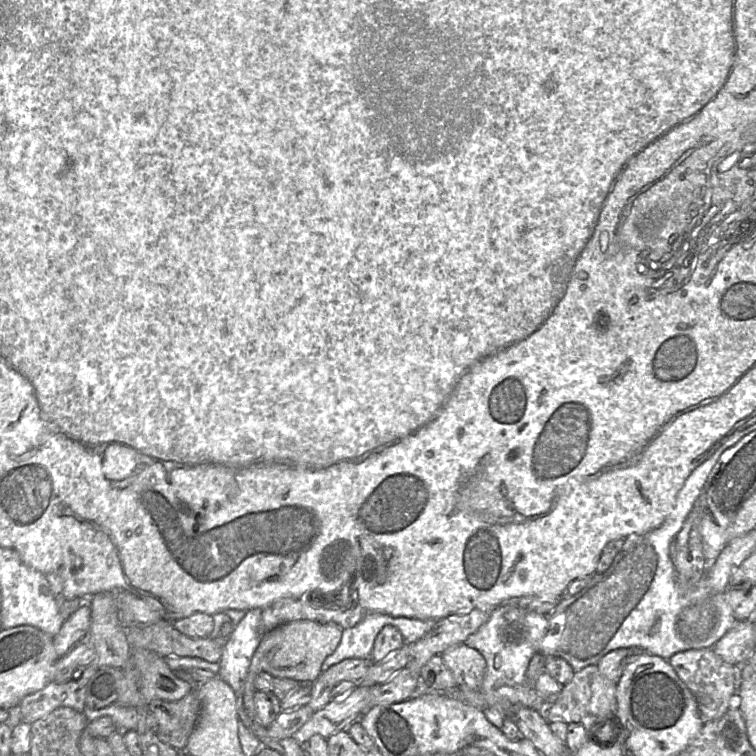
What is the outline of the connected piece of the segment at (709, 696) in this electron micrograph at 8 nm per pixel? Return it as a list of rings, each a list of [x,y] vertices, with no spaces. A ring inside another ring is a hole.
[[[713,648],[677,652],[668,661],[695,698],[703,723],[718,720],[733,705],[734,695],[739,689],[739,665],[724,662]]]

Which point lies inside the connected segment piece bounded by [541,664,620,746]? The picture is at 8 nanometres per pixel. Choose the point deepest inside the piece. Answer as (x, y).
(589, 698)

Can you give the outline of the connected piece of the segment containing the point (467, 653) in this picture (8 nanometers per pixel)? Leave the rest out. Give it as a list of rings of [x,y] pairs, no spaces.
[[[463,642],[448,648],[441,656],[447,668],[453,673],[458,689],[481,689],[486,662],[476,649]]]

